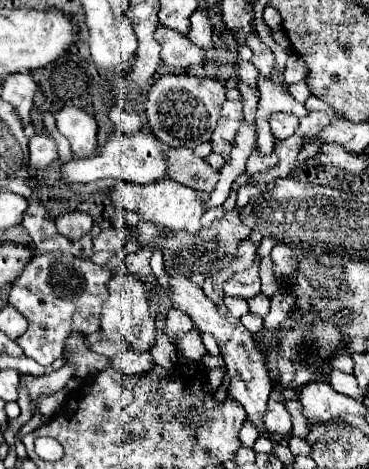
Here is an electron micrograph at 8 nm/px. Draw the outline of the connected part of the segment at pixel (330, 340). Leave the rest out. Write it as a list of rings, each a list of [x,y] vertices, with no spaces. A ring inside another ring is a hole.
[[[308,311],[306,315],[298,313],[294,329],[270,329],[254,333],[254,343],[264,355],[264,363],[272,381],[280,383],[284,389],[300,391],[302,385],[314,379],[326,379],[332,371],[330,359],[350,343],[350,339],[342,337],[340,331],[340,325],[350,323],[350,311],[338,311],[338,315],[340,317],[336,321],[322,321],[322,317],[314,311]]]

